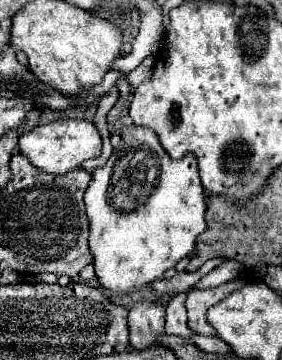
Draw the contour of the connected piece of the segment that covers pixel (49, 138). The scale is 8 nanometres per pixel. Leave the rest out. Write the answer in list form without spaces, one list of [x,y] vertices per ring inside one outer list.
[[[59,119],[47,125],[39,125],[33,131],[19,137],[19,151],[41,171],[47,173],[67,173],[81,167],[83,161],[99,157],[101,135],[89,121],[79,119]]]

